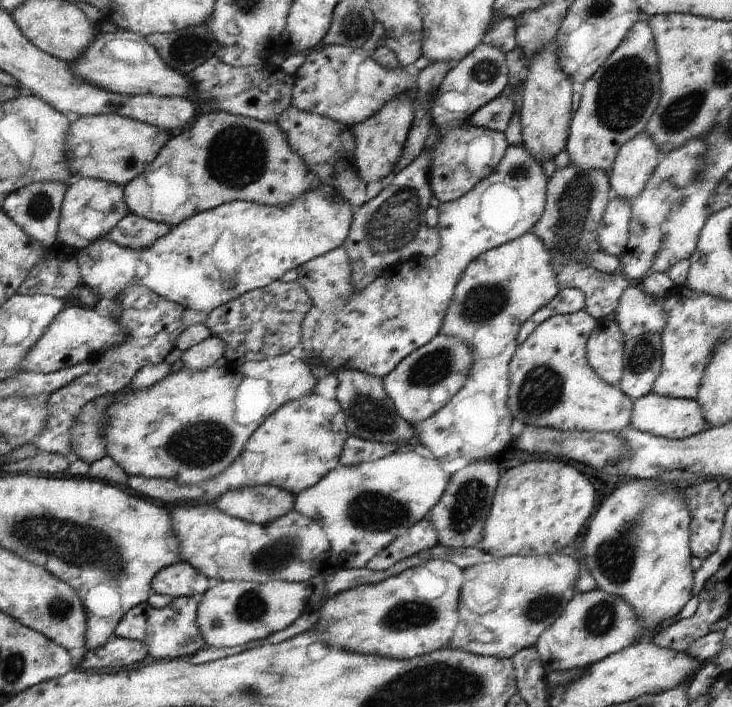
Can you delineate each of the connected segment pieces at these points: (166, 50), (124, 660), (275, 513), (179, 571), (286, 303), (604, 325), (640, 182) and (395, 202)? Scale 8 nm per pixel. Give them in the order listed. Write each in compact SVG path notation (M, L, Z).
M208 24L190 26L171 33L154 33L145 36L164 64L188 75L197 66L216 54L216 40Z
M112 636L104 646L86 650L77 665L84 670L122 668L142 662L148 656L148 648L142 642Z
M256 485L225 492L215 507L249 523L268 524L294 509L295 494L270 485Z
M182 560L160 570L151 585L154 593L164 596L199 598L210 588L210 578Z
M274 281L264 288L244 293L238 298L215 308L208 314L204 326L214 338L224 342L224 358L227 367L233 369L244 365L242 360L264 361L278 355L290 353L300 342L302 321L313 300L298 281Z
M612 318L602 319L586 343L586 358L600 380L618 386L624 368L626 338Z
M646 133L622 145L608 171L609 183L618 200L632 204L660 163L660 149Z
M423 150L410 166L392 174L378 195L354 209L349 233L343 244L350 258L354 292L362 292L392 265L420 256L430 260L438 252L440 236L437 230L429 229L425 219L433 197L429 181L432 163L430 152Z

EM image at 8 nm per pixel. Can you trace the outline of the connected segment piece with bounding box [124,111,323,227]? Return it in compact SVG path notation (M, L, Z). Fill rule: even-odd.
M214 111L199 113L190 127L171 135L154 162L125 186L124 202L130 213L173 227L199 212L234 201L286 206L322 183L290 148L278 123ZM162 166L168 166L172 174L188 182L188 200L178 210L164 210L166 214L152 212L152 190L146 182L146 176Z

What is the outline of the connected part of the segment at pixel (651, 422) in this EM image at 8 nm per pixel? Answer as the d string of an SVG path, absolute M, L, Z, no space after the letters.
M648 393L646 396L634 401L630 425L634 430L647 432L648 434L658 436L658 438L678 440L694 436L711 427L706 422L700 404L696 402L696 399L675 399L663 397L656 393Z

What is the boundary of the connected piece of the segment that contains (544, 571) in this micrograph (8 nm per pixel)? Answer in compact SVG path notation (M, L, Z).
M545 554L540 556L507 556L493 558L490 562L476 564L463 569L464 584L460 590L459 624L454 630L450 646L454 650L465 650L475 655L486 655L494 658L511 659L524 648L534 647L542 632L560 618L566 604L577 593L574 584L580 574L581 555Z

